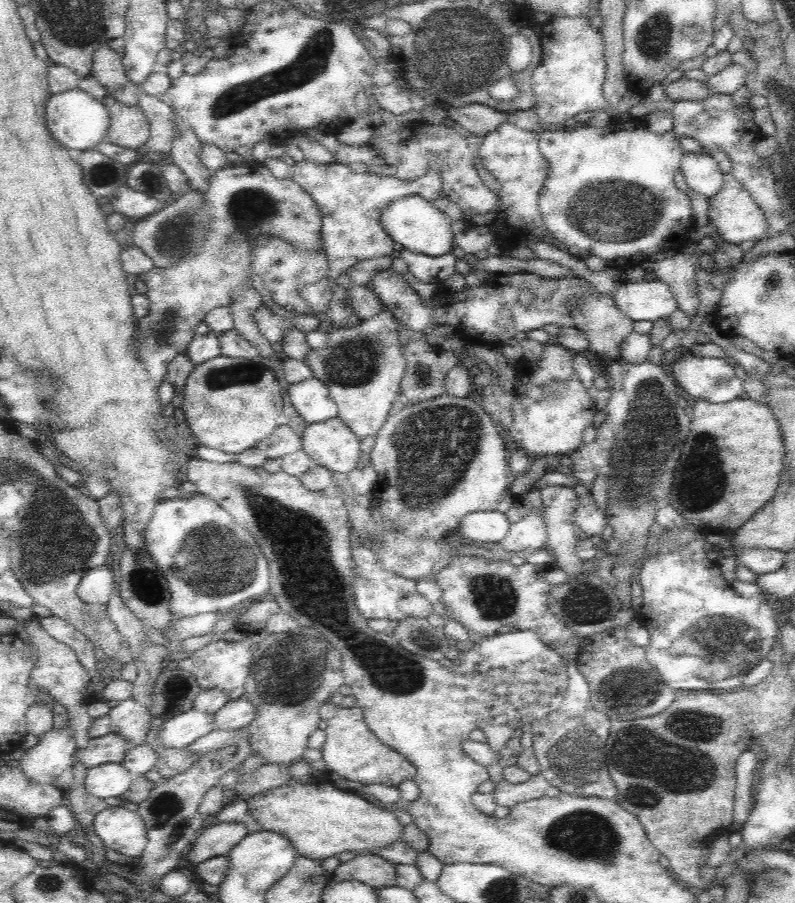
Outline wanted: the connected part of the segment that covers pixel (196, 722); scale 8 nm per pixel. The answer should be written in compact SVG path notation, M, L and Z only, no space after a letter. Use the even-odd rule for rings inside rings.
M196 709L187 710L170 720L162 721L158 743L166 748L186 749L200 736L214 730L212 715Z

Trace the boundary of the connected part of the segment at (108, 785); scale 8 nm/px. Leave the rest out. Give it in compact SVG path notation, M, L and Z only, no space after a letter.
M106 763L87 769L84 788L98 798L121 797L131 784L130 776L122 763Z

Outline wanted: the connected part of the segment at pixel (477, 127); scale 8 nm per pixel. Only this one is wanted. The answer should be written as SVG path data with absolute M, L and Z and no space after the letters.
M446 104L446 112L454 122L462 124L465 130L480 137L486 137L497 130L508 118L508 112L498 112L482 104L468 104L464 108L450 108Z

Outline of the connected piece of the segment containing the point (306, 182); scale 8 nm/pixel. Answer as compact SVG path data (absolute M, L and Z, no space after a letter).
M304 159L291 166L291 179L314 200L321 214L321 246L329 266L325 278L337 279L362 260L376 256L391 256L394 241L381 225L381 214L388 204L406 196L420 194L430 202L443 192L438 167L414 180L400 180L376 173L356 173L348 165L332 161L318 164Z

